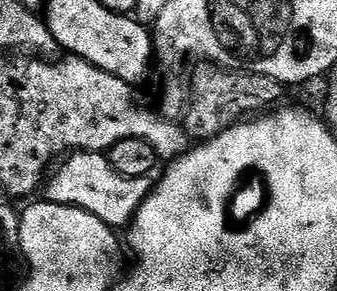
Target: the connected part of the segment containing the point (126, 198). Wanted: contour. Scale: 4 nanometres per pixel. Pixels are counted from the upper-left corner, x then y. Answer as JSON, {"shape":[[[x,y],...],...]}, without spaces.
{"shape":[[[72,152],[62,163],[57,165],[58,173],[56,168],[53,175],[45,181],[45,199],[51,204],[63,204],[84,210],[115,230],[125,229],[129,225],[152,187],[150,176],[124,178],[116,174],[116,170],[112,170],[110,165],[109,155],[101,152]]]}

